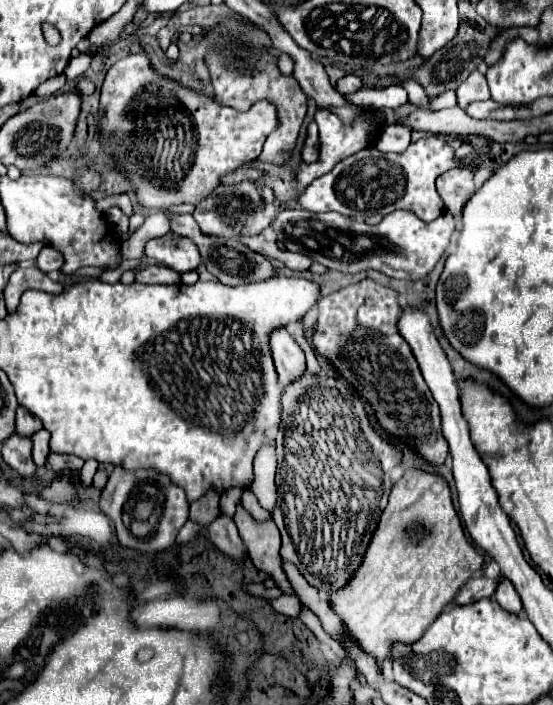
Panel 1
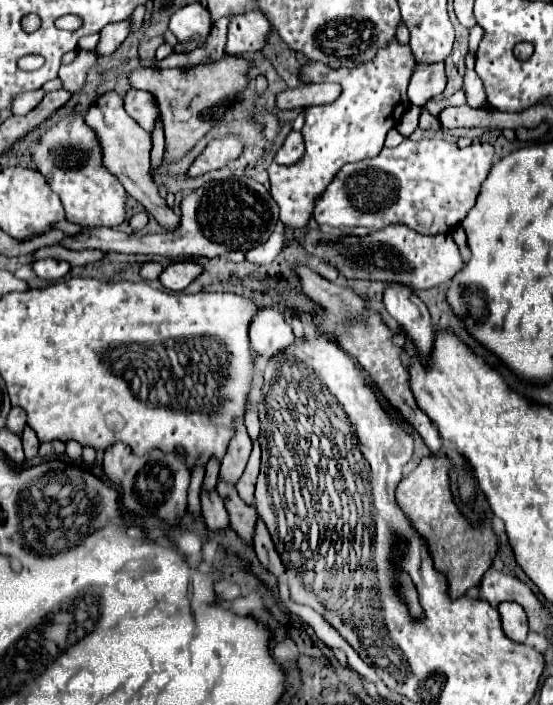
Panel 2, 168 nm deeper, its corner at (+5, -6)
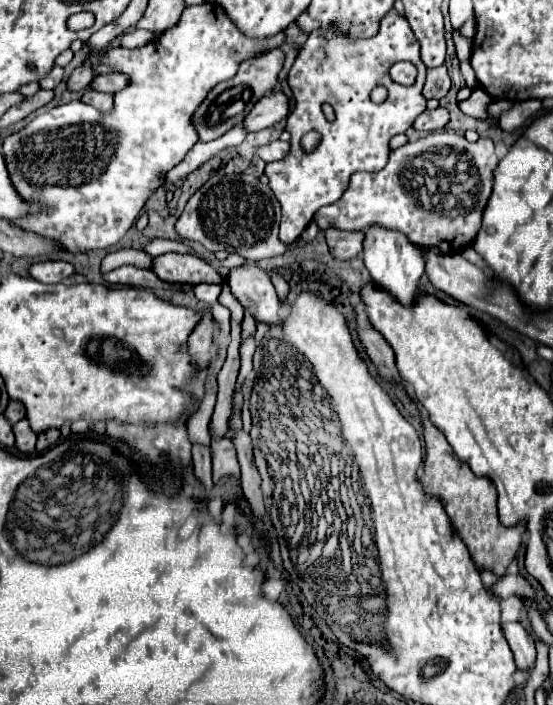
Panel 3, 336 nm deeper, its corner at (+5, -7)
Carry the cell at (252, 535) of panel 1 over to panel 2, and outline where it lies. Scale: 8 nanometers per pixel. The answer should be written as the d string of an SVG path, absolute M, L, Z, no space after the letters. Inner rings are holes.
M217 480L217 492L219 496L223 498L225 502L225 508L227 508L227 514L229 514L229 520L231 520L231 526L237 530L237 534L243 538L243 540L251 540L253 538L253 532L255 532L255 508L247 506L233 484L225 482L225 480Z

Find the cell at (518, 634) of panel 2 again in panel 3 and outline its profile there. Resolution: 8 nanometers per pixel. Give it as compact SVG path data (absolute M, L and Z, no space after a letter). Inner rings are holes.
M503 623L501 631L515 655L515 663L519 669L529 669L535 661L535 641L533 637L527 633L527 629L519 623Z

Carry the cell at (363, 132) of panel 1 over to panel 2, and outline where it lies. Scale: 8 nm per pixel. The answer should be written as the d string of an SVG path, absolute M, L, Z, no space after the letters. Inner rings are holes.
M397 38L381 48L367 64L353 68L329 68L327 64L307 62L299 72L301 82L335 82L341 84L341 96L323 106L305 108L305 124L301 128L305 140L305 156L291 164L271 164L267 168L271 180L271 194L281 208L281 222L291 228L305 228L313 216L315 200L325 192L327 184L335 178L335 172L343 164L375 158L383 150L385 136L399 124L411 102L407 98L407 86L415 70L415 58L409 44L399 44Z

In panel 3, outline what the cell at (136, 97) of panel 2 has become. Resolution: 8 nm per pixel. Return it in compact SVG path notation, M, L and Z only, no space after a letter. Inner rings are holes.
M201 3L185 7L177 25L167 29L159 39L153 39L139 49L113 47L103 55L105 65L117 67L131 77L131 83L115 93L115 109L111 113L99 113L87 103L71 101L33 119L25 129L9 135L3 143L3 157L11 173L11 181L19 187L19 195L27 201L39 201L49 207L49 213L39 217L25 217L25 221L13 221L21 229L35 231L61 241L71 253L105 249L117 243L125 231L133 225L145 201L161 187L161 175L173 169L185 153L197 143L197 133L191 125L191 115L201 105L205 95L221 81L231 79L237 73L239 61L257 57L283 43L283 31L267 41L255 41L245 37L227 17L227 13L215 3Z

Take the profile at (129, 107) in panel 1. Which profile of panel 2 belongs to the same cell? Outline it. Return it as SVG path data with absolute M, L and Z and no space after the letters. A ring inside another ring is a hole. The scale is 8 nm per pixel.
M225 136L225 138L217 138L211 140L209 146L205 148L205 152L191 164L189 168L189 176L203 176L211 170L217 170L221 166L225 166L229 160L239 158L243 152L243 144L237 136Z

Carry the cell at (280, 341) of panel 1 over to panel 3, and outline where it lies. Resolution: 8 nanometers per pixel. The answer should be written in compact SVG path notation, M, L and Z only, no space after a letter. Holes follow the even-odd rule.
M243 265L229 271L229 289L243 305L245 311L253 315L257 323L267 323L279 327L283 323L279 315L279 297L265 271L257 265Z

